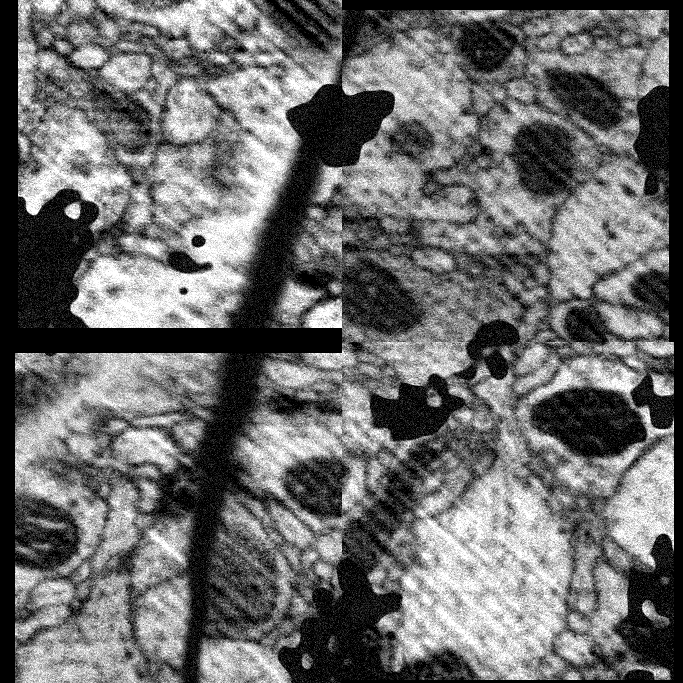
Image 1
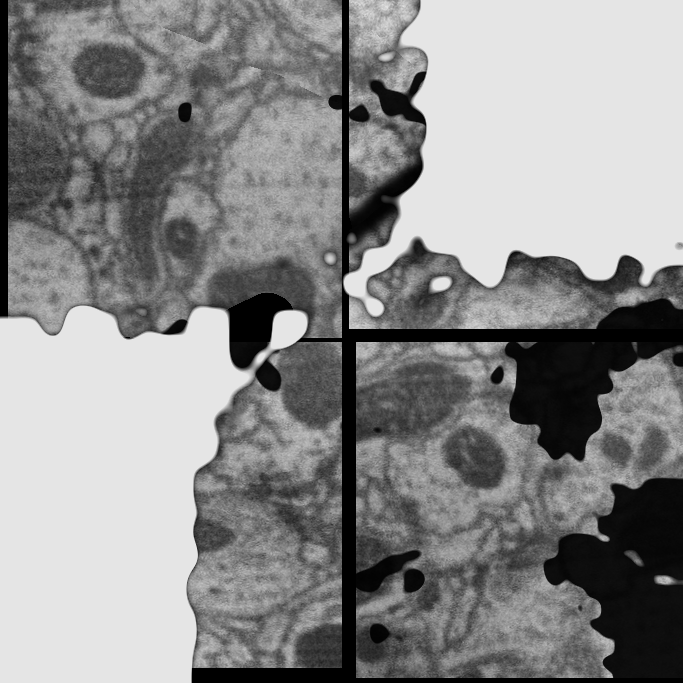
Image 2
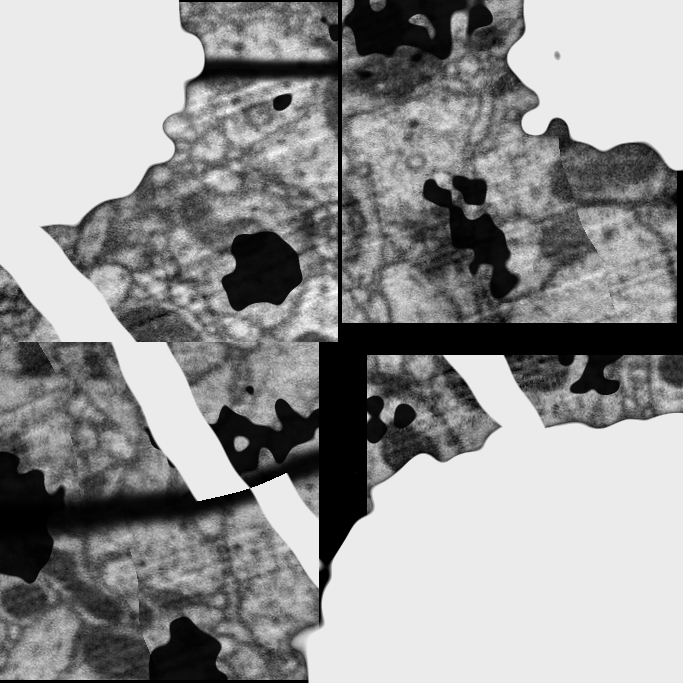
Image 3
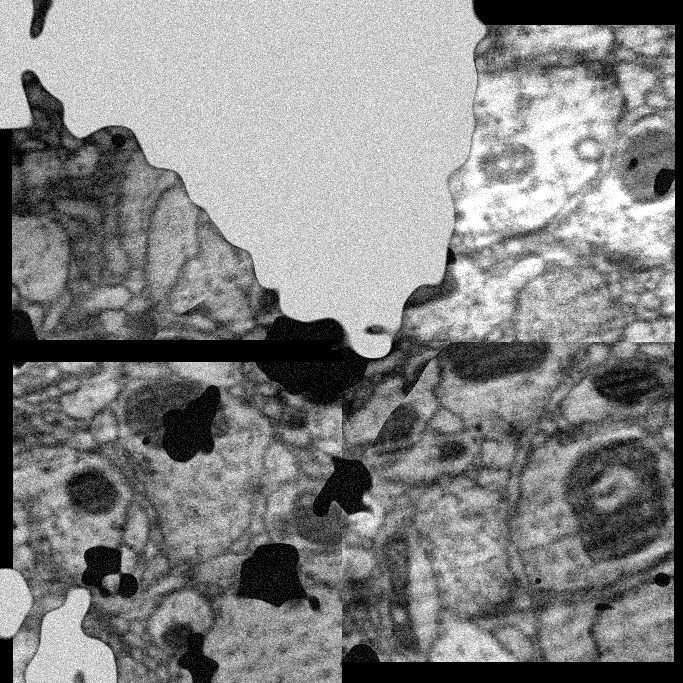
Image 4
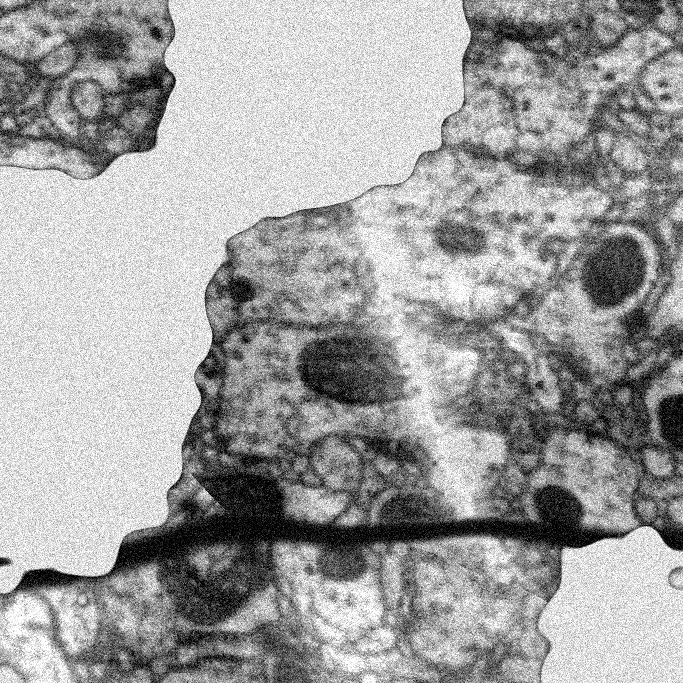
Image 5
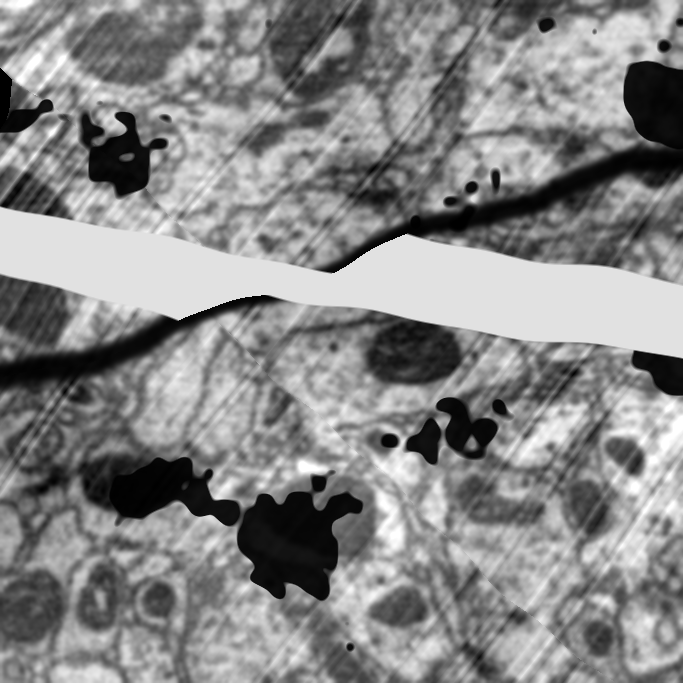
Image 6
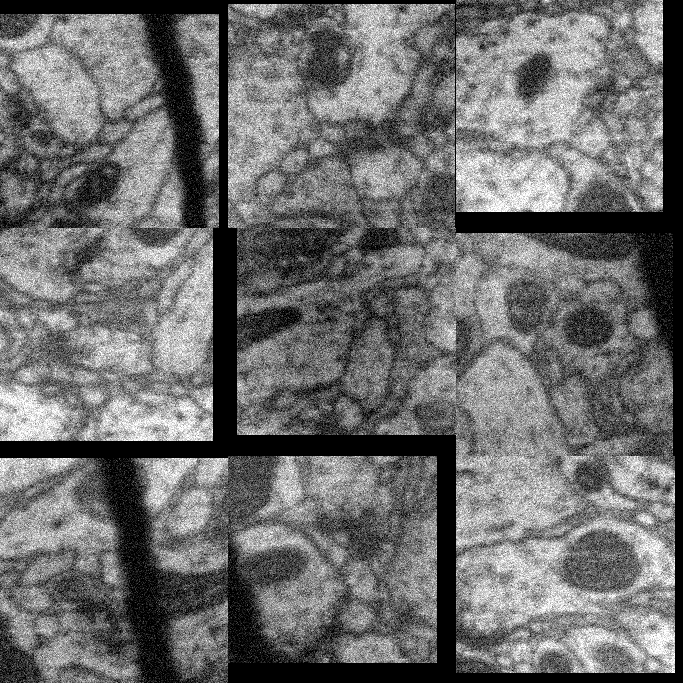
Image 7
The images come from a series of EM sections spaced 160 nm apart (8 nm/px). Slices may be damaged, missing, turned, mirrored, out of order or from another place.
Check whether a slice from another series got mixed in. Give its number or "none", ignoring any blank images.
none

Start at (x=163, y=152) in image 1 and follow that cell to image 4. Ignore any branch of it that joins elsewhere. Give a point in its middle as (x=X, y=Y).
(x=207, y=283)

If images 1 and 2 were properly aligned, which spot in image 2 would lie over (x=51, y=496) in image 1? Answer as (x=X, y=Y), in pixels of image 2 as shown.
(x=485, y=409)

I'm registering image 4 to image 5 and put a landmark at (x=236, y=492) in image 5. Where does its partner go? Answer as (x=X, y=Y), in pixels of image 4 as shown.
(x=645, y=371)

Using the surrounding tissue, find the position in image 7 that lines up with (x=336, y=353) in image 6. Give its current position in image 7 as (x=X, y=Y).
(x=515, y=556)

